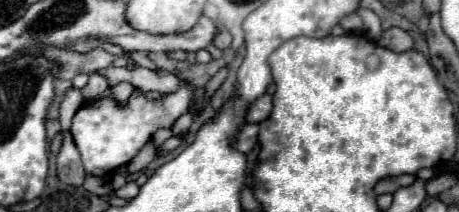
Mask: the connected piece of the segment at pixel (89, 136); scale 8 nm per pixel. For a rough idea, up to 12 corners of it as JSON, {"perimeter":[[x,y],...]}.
{"perimeter":[[186,84],[162,102],[82,106],[72,136],[86,174],[128,164],[188,112]]}

